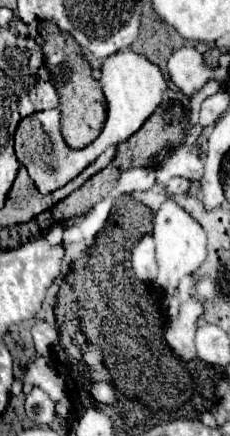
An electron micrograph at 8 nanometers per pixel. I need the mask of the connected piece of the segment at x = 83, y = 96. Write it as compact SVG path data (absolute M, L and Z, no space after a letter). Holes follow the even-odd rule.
M43 23L39 27L39 33L43 37L43 55L45 55L45 65L51 73L51 83L59 93L59 111L61 111L61 133L65 143L71 149L83 149L89 143L93 143L97 139L97 135L103 129L103 111L89 111L91 105L99 103L105 105L105 97L101 91L99 81L95 81L91 77L91 67L89 63L83 59L81 55L81 47L77 45L77 41L65 33L59 31L53 23ZM57 83L57 85L55 85Z

